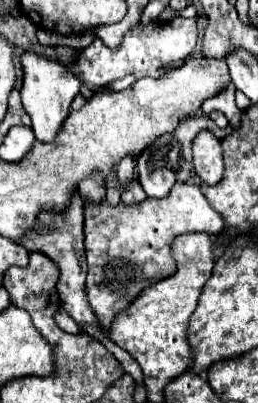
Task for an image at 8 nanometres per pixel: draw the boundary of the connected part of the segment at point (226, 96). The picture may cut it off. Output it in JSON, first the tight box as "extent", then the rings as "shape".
{"extent":[201,87,241,131],"shape":[[[227,87],[227,91],[223,91],[223,95],[217,95],[215,99],[207,99],[207,103],[203,103],[201,110],[205,115],[209,115],[212,111],[221,111],[225,113],[225,117],[229,119],[229,125],[237,131],[241,125],[241,111],[235,105],[235,87]]]}

